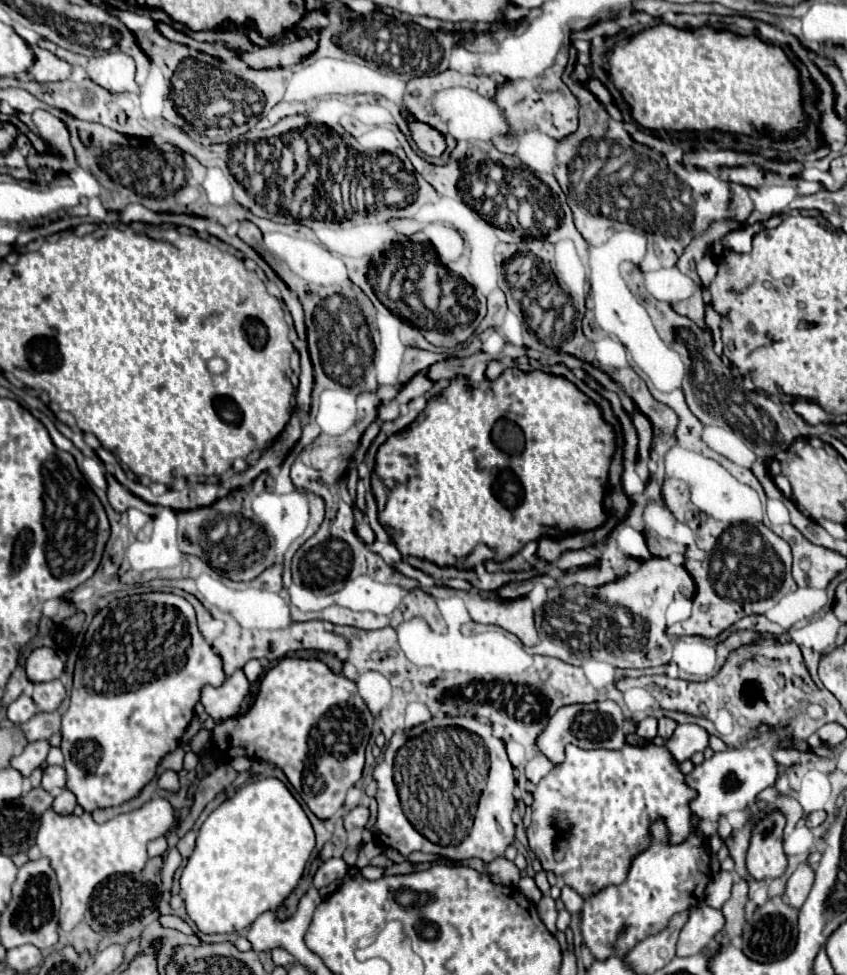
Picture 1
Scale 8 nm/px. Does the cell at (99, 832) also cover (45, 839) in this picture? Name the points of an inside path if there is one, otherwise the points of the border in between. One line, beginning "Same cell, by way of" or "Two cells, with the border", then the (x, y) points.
Same cell, by way of (72, 836)

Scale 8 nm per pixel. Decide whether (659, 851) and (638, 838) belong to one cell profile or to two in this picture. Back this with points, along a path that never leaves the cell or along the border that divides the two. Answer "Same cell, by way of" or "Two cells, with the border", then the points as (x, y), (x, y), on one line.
Two cells, with the border (634, 859), (635, 857), (637, 857), (637, 855), (639, 855), (639, 853), (646, 851), (652, 845), (654, 839), (650, 828), (654, 825)

